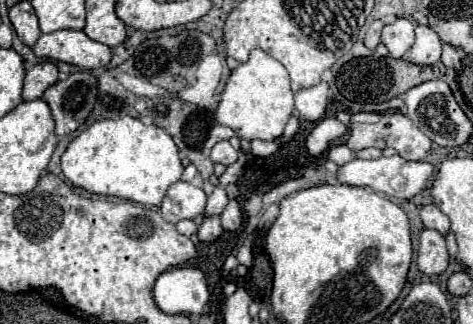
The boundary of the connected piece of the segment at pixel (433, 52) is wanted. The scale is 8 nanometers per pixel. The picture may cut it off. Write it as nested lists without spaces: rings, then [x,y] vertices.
[[[417,25],[415,43],[409,49],[407,61],[417,65],[435,65],[441,59],[441,39],[427,25]]]

